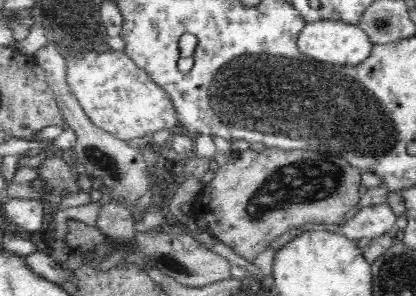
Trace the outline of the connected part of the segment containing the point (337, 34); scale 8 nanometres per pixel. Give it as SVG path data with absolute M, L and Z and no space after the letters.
M318 21L308 23L298 37L298 48L302 54L323 63L358 66L372 54L373 44L369 36L357 25L342 21Z

